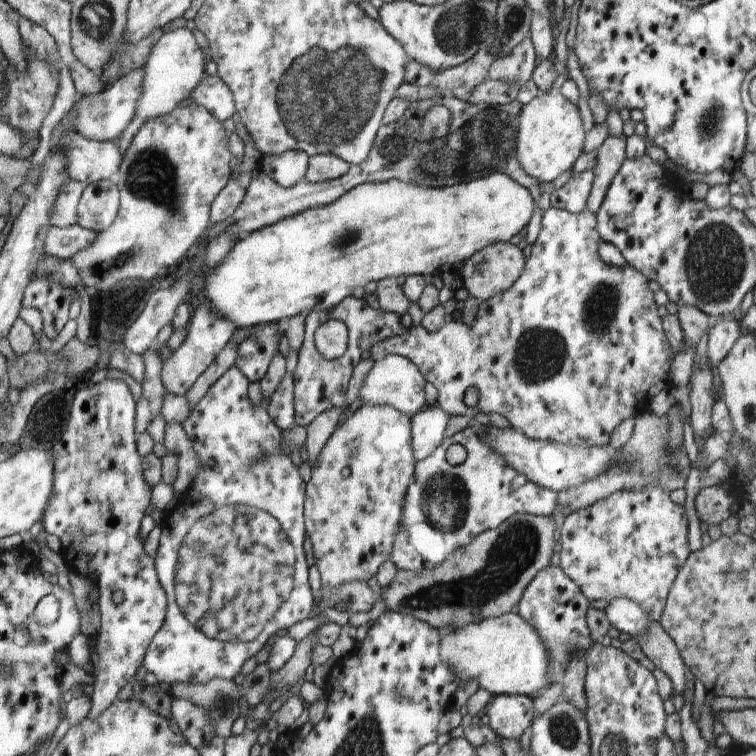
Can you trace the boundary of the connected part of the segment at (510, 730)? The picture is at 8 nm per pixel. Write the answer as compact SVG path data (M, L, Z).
M495 695L486 705L488 726L499 739L519 740L534 720L533 700L529 696Z

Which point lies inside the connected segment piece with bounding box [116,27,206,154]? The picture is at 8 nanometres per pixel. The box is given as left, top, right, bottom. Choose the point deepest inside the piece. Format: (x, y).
(175, 66)

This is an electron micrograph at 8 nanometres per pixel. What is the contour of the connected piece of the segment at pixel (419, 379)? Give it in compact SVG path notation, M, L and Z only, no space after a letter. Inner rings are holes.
M386 355L375 361L370 372L364 377L359 393L356 394L355 398L360 398L361 404L364 405L391 406L402 412L402 414L411 417L413 414L426 408L425 383L425 377L408 357Z

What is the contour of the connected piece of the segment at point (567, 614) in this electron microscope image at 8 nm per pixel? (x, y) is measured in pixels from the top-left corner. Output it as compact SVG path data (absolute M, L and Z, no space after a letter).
M550 565L536 573L520 597L518 615L531 624L547 648L547 686L563 682L568 663L575 653L586 653L594 644L590 638L587 612L588 598L559 566Z

